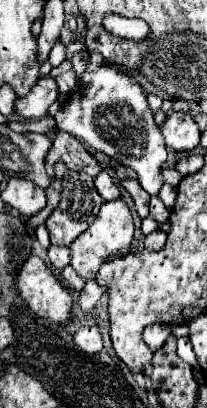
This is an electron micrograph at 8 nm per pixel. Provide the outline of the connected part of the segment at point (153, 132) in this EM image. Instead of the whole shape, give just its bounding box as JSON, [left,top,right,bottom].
[55,54,167,194]

